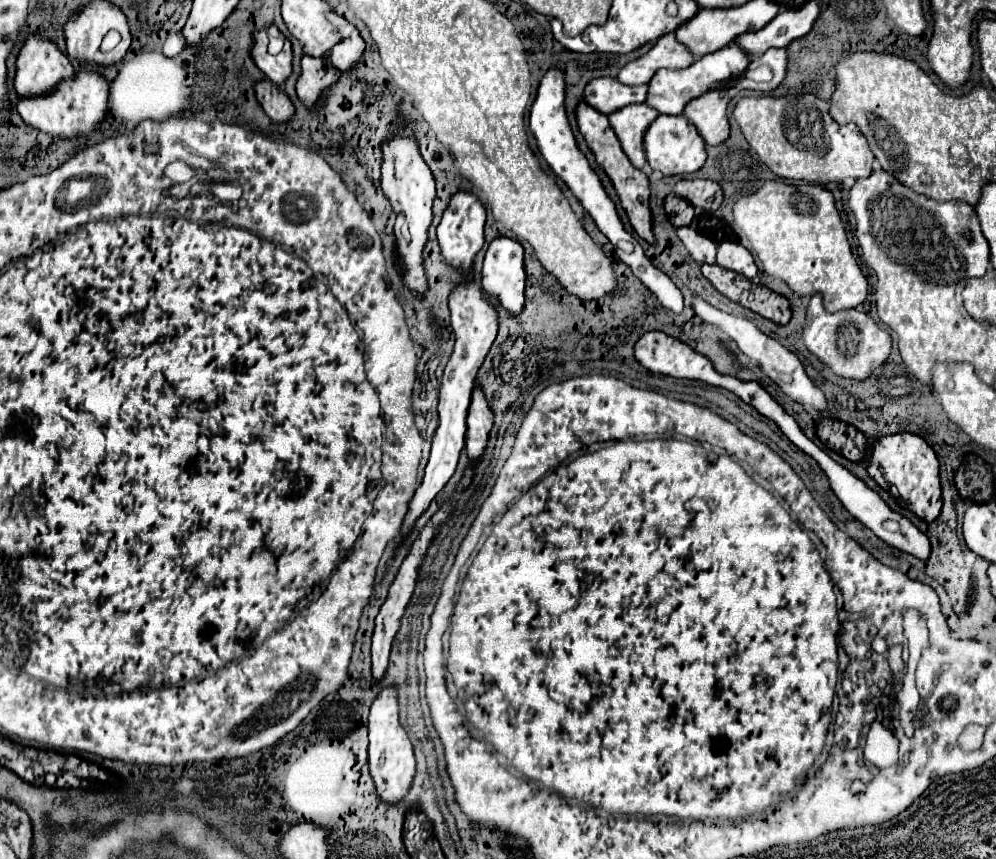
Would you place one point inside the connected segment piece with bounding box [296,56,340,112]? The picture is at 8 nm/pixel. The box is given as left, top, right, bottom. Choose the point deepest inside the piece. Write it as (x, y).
(314, 79)

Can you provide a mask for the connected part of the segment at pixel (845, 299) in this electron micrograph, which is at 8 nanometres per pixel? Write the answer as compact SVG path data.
M766 180L754 194L734 204L734 220L748 236L764 270L784 280L796 294L820 292L830 312L856 308L866 300L868 282L852 256L844 224L834 206L834 196L818 184L790 186Z

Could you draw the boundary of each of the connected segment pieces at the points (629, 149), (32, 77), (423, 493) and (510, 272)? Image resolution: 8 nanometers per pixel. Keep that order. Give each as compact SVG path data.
M646 104L624 106L618 112L608 114L610 126L616 132L620 144L622 144L622 150L626 152L626 156L630 158L630 162L636 168L642 168L646 162L642 136L656 116L658 116L658 112Z
M30 36L20 50L16 62L14 86L20 98L48 96L64 80L76 76L66 54L62 54L50 40Z
M468 282L466 286L456 286L454 292L450 294L450 320L452 320L452 328L456 334L456 344L452 350L452 356L446 364L444 370L444 378L442 378L442 386L440 386L440 406L438 406L438 428L432 440L432 452L430 452L430 460L426 464L426 474L422 484L418 486L418 490L414 492L410 506L408 506L408 514L402 522L402 538L406 538L416 520L424 514L424 510L430 506L430 502L436 498L436 494L446 486L446 482L452 478L456 466L458 466L458 458L464 450L466 444L466 418L468 418L468 408L472 402L472 392L476 388L476 372L482 366L494 338L498 332L498 320L496 320L496 310L484 300L480 288L476 286L476 282Z
M494 238L488 246L484 268L482 268L482 288L494 294L498 304L512 316L518 316L524 308L524 250L516 240Z

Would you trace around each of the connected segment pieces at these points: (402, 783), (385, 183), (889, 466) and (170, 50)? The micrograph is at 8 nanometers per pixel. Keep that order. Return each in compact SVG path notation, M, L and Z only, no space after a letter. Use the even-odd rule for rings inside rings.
M384 690L370 708L370 774L376 786L378 798L388 804L396 806L406 798L410 792L414 772L416 772L416 758L412 752L412 744L398 722L398 704L396 704L396 690Z
M400 130L392 140L384 144L384 162L382 162L382 190L392 204L396 214L396 244L398 256L402 260L402 280L406 288L418 298L424 300L428 294L428 276L424 270L424 246L428 242L428 228L432 224L432 202L436 198L434 178L430 168L424 164L418 144L412 134Z
M898 432L890 436L880 436L870 446L868 474L888 492L896 492L900 506L912 510L918 518L932 522L938 518L942 508L942 492L938 478L938 458L928 442L912 432Z
M181 32L170 35L165 41L162 51L165 56L173 57L182 52L186 47L186 41Z

